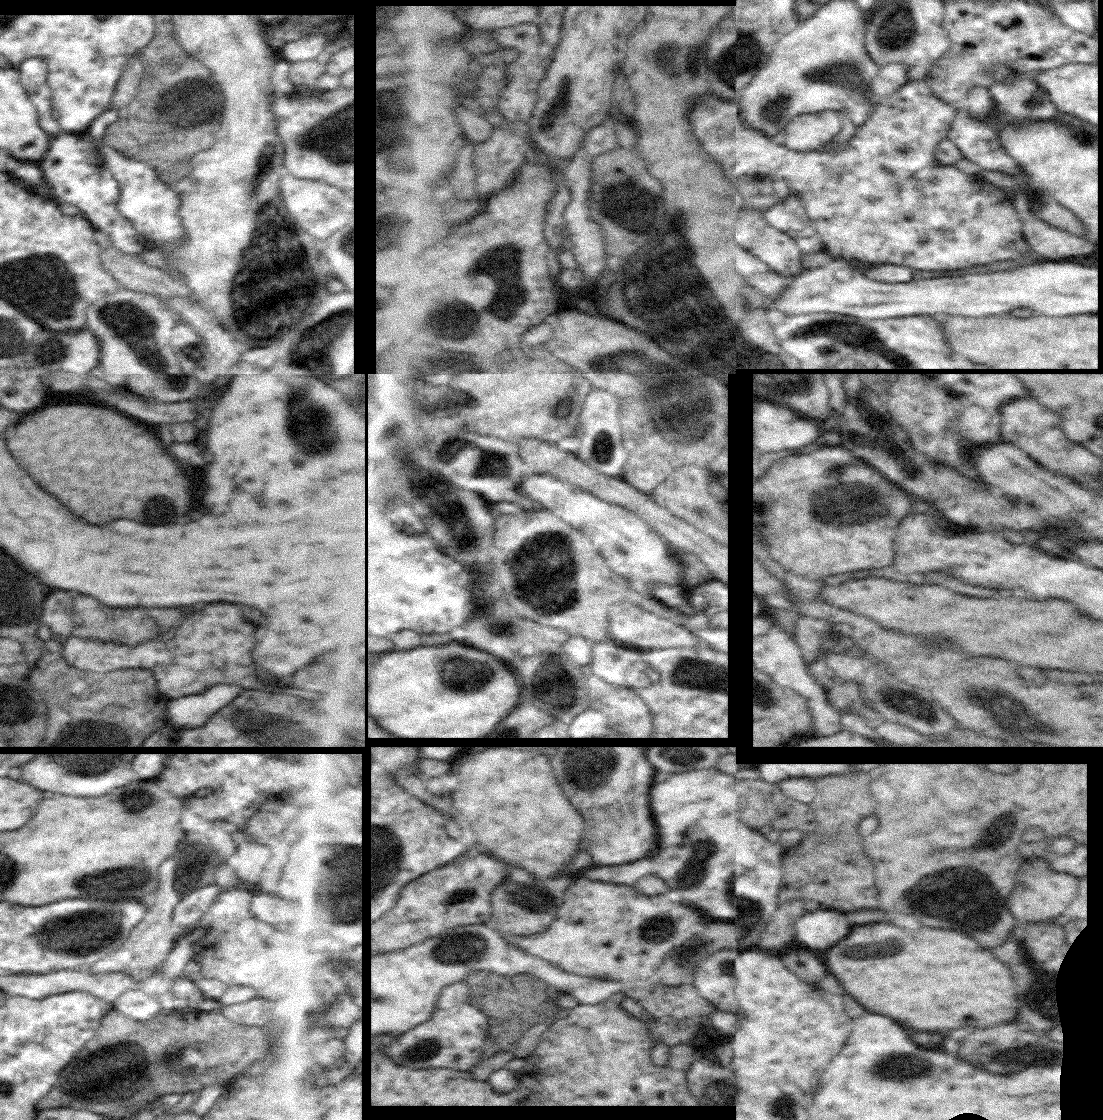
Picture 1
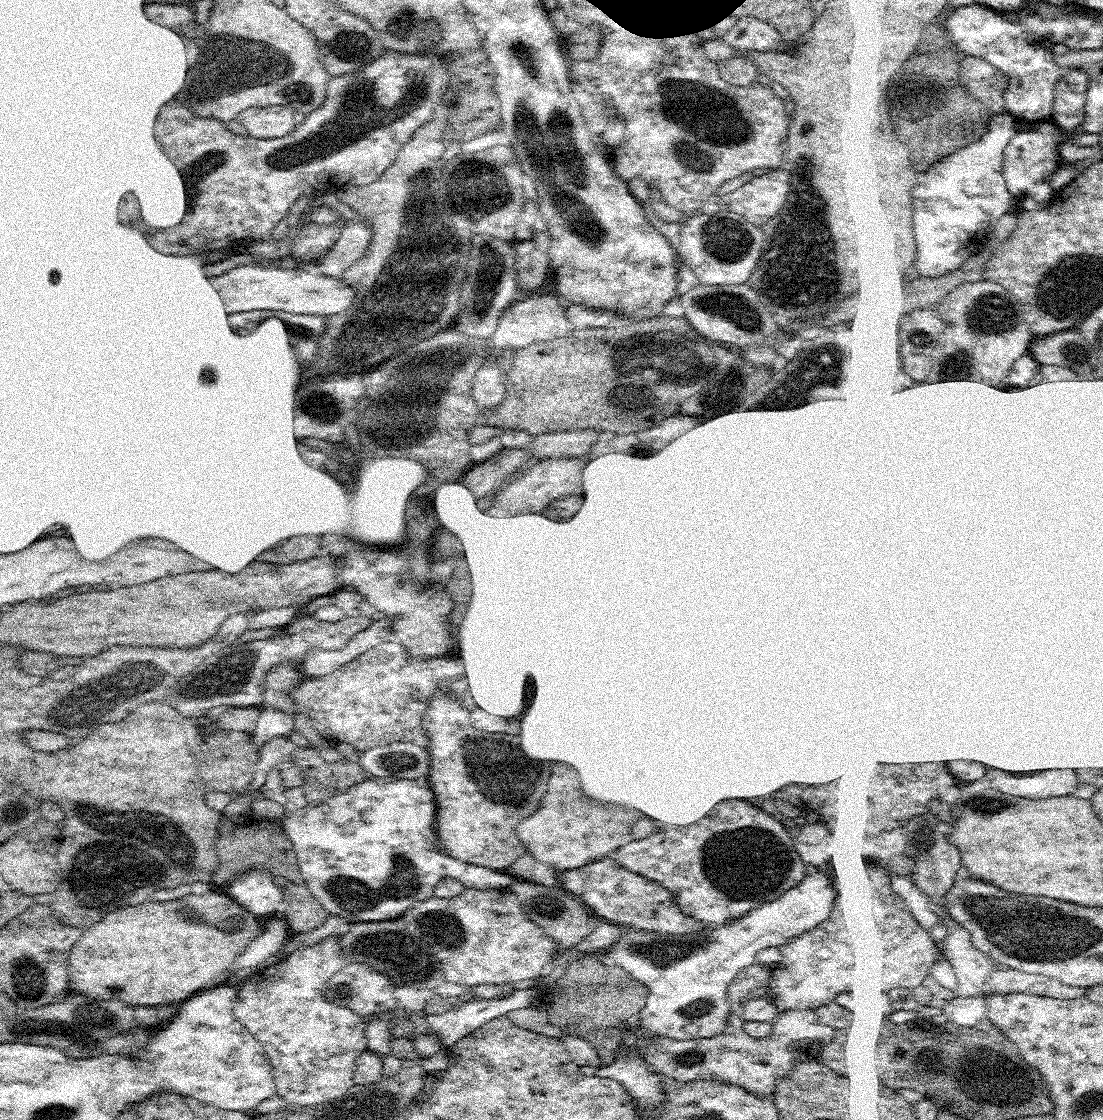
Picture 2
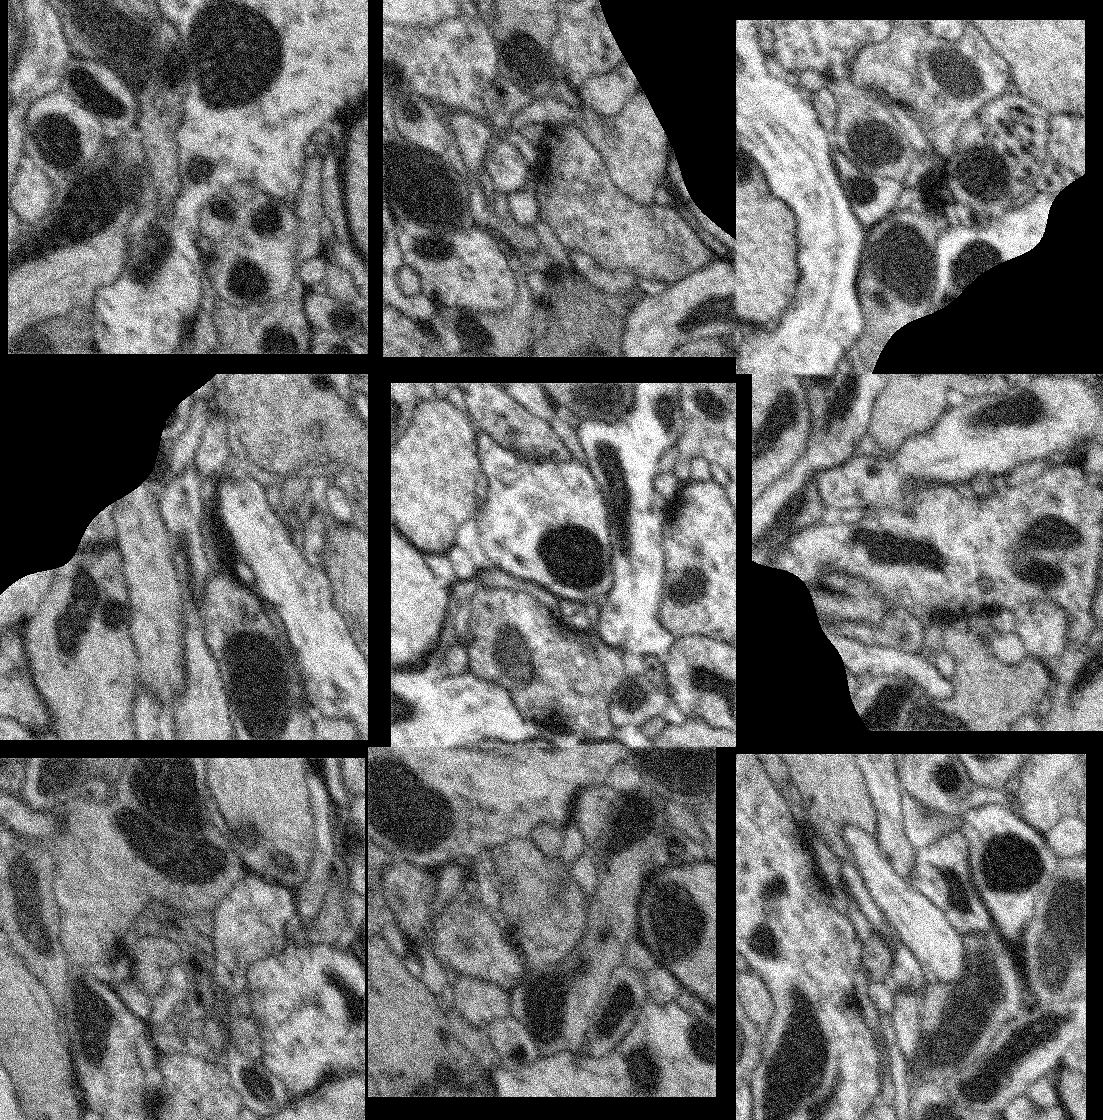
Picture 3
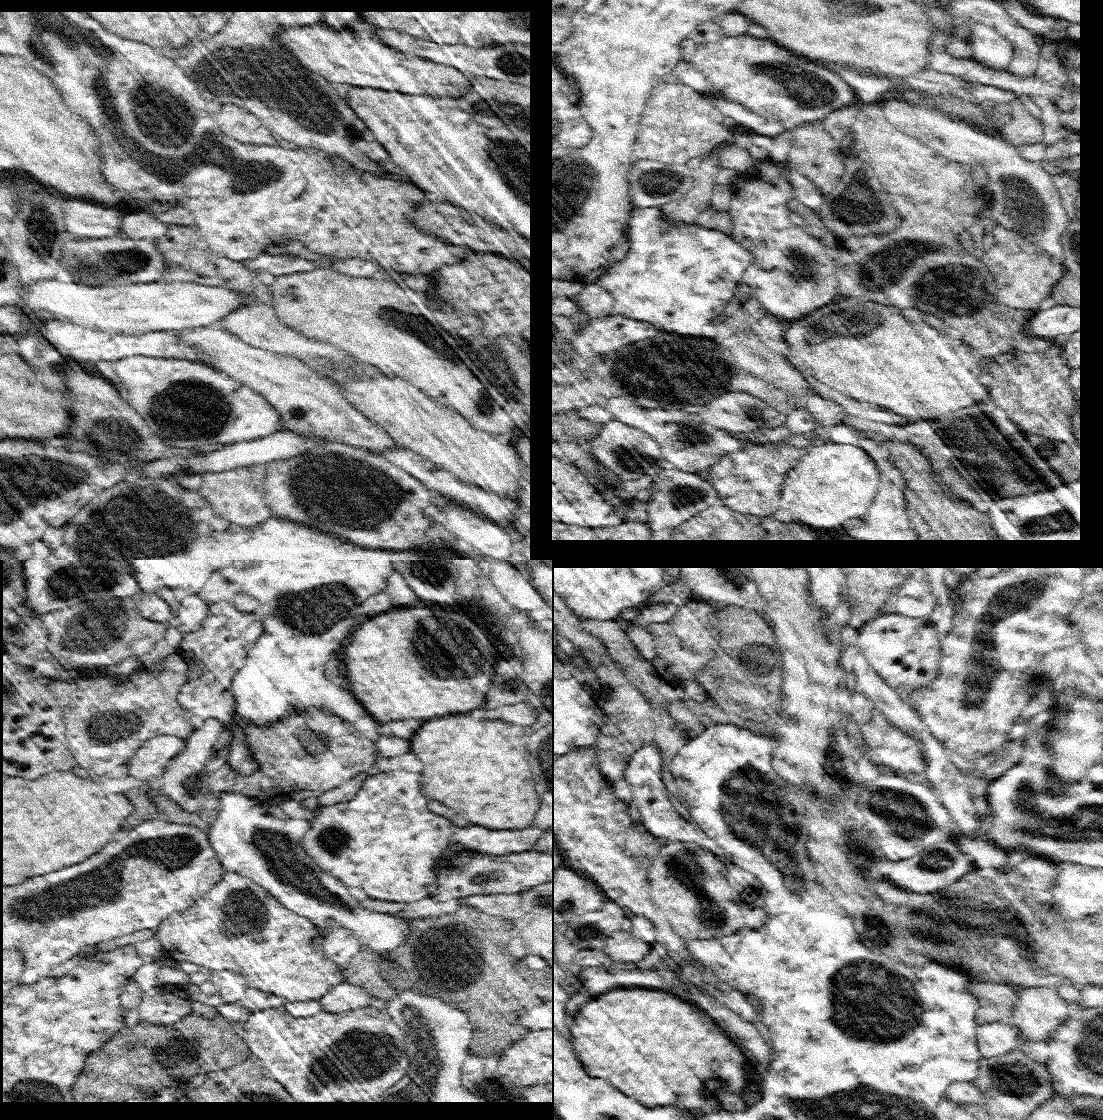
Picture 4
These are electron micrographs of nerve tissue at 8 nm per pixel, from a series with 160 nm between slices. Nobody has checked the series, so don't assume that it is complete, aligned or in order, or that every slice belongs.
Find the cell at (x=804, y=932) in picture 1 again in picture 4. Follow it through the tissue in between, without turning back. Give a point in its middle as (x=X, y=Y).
(x=791, y=275)

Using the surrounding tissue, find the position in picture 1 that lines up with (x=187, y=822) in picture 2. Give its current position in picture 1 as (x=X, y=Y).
(x=882, y=848)

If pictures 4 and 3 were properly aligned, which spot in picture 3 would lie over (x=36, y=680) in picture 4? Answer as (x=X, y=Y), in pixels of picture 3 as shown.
(x=957, y=160)

